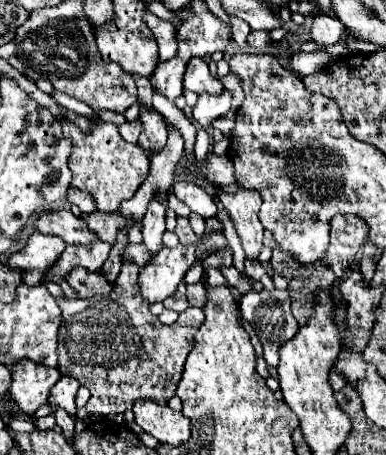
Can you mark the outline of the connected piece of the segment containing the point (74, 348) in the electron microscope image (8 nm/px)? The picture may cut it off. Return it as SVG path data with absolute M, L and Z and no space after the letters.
M126 259L108 295L94 295L90 299L56 297L62 311L58 371L90 389L92 397L86 409L92 415L108 417L122 413L136 399L152 399L158 405L166 405L174 397L186 357L194 349L194 331L198 331L204 319L202 309L190 307L180 313L176 323L162 325L140 295L138 271L138 265Z

